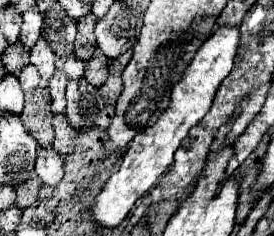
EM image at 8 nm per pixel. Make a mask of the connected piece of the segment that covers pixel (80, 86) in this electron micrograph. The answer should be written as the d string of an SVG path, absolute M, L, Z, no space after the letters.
M84 77L68 81L66 115L74 129L90 129L96 125L98 113L104 109L104 99Z

